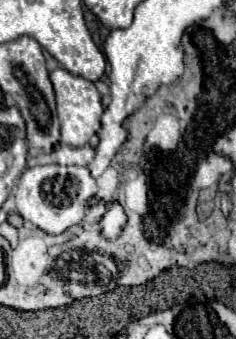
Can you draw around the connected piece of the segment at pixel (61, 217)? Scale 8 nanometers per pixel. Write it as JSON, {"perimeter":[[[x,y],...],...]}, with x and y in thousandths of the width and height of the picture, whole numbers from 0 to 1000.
{"perimeter":[[[144,490],[93,507],[68,543],[68,619],[76,631],[136,655],[144,667],[178,673],[203,690],[263,690],[288,667],[339,655],[364,637],[364,596],[398,584],[415,566],[407,531],[373,507],[364,490]]]}

